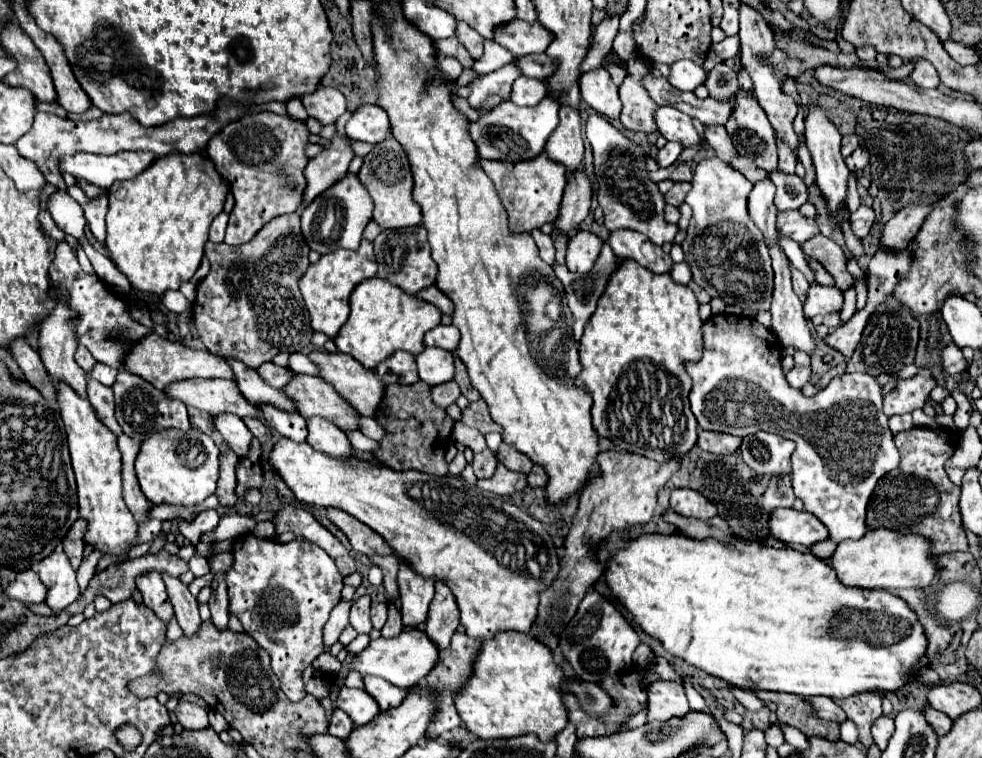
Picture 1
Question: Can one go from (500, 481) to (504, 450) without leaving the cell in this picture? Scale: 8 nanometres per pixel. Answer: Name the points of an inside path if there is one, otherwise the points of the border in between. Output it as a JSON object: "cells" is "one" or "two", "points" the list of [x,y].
{"cells":"two","points":[[499,464],[504,465],[505,468],[511,469],[512,471],[527,474]]}

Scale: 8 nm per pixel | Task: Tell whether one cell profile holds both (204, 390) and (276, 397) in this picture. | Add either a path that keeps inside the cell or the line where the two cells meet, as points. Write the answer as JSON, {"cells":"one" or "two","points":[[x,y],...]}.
{"cells":"two","points":[[233,379],[236,382],[236,385],[239,386],[240,393],[243,393],[244,397],[250,403],[253,403],[255,406],[257,406]]}

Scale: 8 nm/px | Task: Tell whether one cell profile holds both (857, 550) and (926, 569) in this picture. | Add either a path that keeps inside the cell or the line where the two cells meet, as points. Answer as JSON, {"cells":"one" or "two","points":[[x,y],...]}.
{"cells":"one","points":[[891,559]]}

